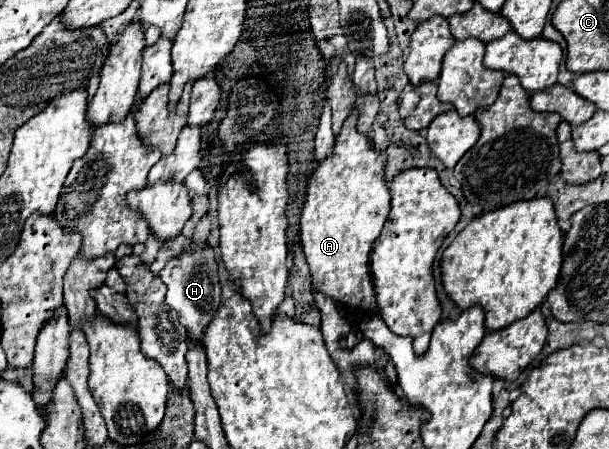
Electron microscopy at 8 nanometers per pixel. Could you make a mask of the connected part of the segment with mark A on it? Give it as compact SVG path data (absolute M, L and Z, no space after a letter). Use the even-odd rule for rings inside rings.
M353 111L345 119L341 133L335 139L333 155L327 157L313 171L313 175L309 179L307 199L305 199L305 207L301 213L299 237L301 237L301 247L305 253L305 259L311 269L315 291L323 293L325 297L333 299L335 303L343 305L345 309L359 311L359 313L375 313L377 303L375 303L375 291L373 291L373 283L371 283L369 255L371 255L375 239L379 237L379 233L383 231L383 225L387 221L387 215L391 209L391 205L389 205L391 197L389 197L389 189L387 189L387 183L383 177L385 157L381 153L377 153L375 147L371 145L371 141L355 129L355 121L357 121L357 111Z

